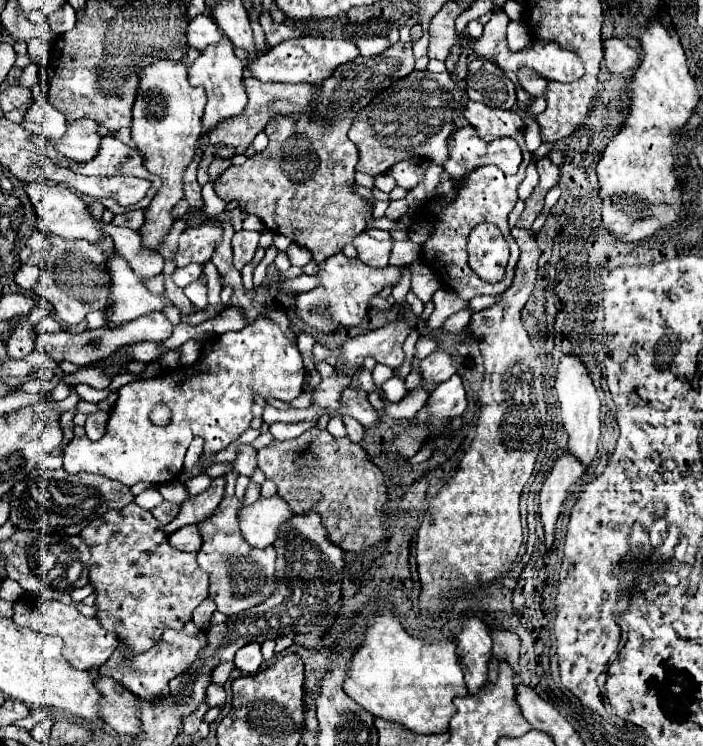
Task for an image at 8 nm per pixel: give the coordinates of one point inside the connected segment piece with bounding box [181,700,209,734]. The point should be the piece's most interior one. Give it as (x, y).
(190, 724)

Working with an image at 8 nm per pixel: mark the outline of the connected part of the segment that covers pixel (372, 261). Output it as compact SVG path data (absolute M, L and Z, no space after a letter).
M361 232L355 240L353 240L353 246L357 248L357 258L371 266L371 268L383 268L387 266L387 260L389 260L389 252L391 252L391 240L385 240L385 242L379 242L371 236L367 236L365 232Z

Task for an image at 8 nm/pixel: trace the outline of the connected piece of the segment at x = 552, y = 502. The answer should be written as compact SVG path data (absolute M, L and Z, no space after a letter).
M565 452L561 458L557 458L555 466L551 468L551 474L543 482L543 488L539 492L539 514L545 528L545 546L551 548L553 536L555 536L555 522L559 518L561 506L569 494L569 488L581 478L583 466Z

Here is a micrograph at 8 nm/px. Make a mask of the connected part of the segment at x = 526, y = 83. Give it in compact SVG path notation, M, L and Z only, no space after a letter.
M520 68L517 77L522 87L535 97L544 97L547 87L547 80L537 76L533 70L529 68Z

